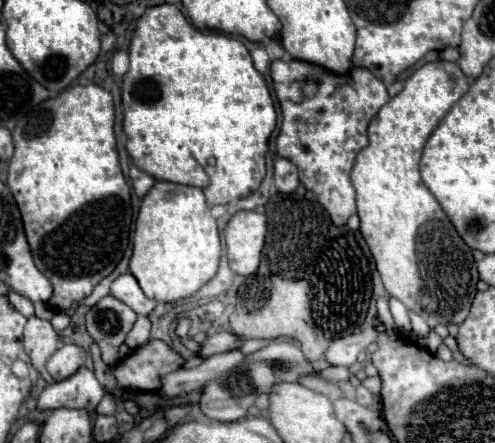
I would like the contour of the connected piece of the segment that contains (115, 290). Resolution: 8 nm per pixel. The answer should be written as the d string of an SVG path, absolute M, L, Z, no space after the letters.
M130 273L120 275L120 277L112 283L110 293L112 293L116 299L120 299L122 303L126 303L130 309L134 309L138 315L150 315L152 309L156 307L156 303L142 293L138 281L136 281Z

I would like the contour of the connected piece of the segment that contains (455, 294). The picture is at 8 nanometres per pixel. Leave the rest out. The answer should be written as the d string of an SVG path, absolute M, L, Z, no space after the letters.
M434 61L416 69L406 79L404 89L378 111L376 131L374 131L374 119L370 121L368 127L370 145L358 153L350 175L352 185L356 189L360 231L374 255L386 291L392 297L400 299L408 309L424 317L430 327L436 327L438 323L460 325L470 313L470 303L476 295L476 283L478 283L478 271L472 257L472 249L456 233L454 225L442 211L440 203L434 199L430 189L420 179L420 155L426 139L436 129L438 121L450 111L450 107L468 91L468 87L470 87L470 79L460 71L458 63L446 61L444 67L442 63Z

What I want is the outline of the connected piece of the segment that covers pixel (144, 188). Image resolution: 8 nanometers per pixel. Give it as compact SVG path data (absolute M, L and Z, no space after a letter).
M132 167L132 169L130 169L130 179L132 179L134 193L136 193L138 197L144 197L144 195L150 191L150 187L154 185L154 177L148 175L146 171L138 169L138 167Z

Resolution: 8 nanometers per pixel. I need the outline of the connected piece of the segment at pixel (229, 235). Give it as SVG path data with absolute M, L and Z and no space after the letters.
M238 211L226 225L226 253L230 269L238 275L256 273L266 239L266 215Z

